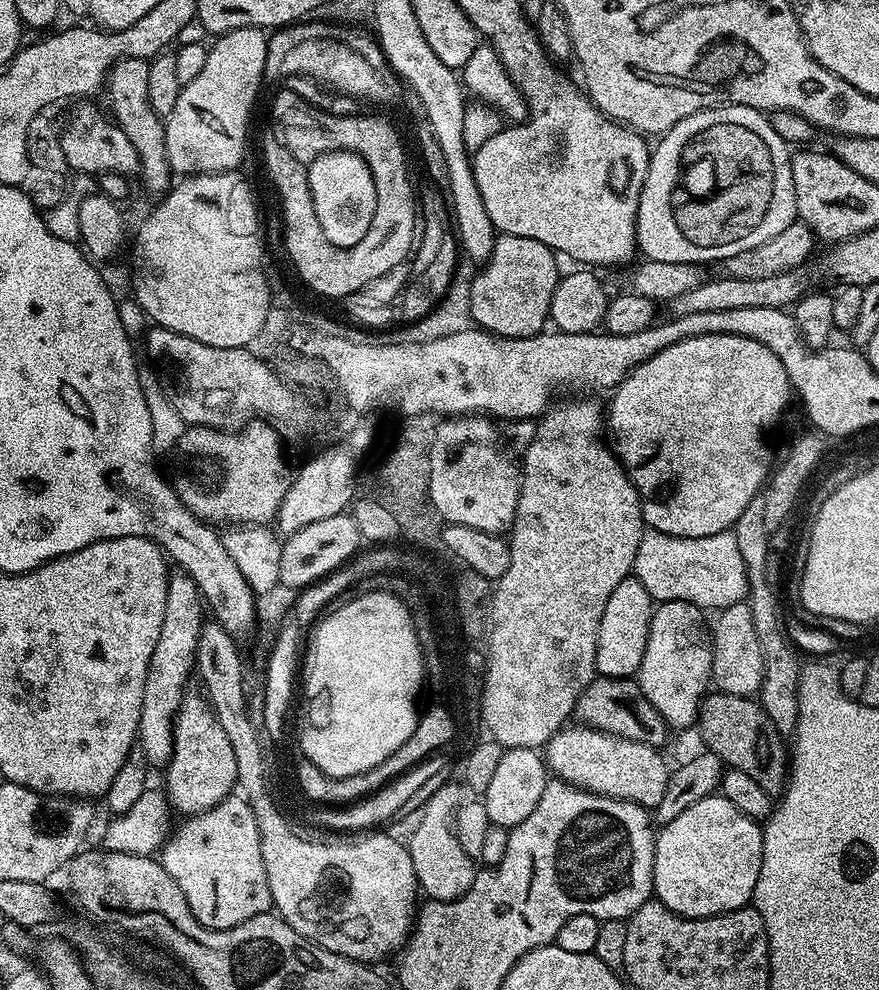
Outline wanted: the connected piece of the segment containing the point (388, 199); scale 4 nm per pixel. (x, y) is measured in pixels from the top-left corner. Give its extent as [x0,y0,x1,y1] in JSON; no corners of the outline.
[270,90,418,278]

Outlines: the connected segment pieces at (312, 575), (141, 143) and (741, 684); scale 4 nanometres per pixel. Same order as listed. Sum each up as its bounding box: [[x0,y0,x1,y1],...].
[[279,514,361,590],[106,58,174,198],[711,602,764,697]]

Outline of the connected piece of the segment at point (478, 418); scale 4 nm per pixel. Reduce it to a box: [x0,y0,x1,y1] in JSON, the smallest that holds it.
[427,414,521,534]

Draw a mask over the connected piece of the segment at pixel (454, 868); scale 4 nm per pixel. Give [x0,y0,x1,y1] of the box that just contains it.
[406,783,478,901]

